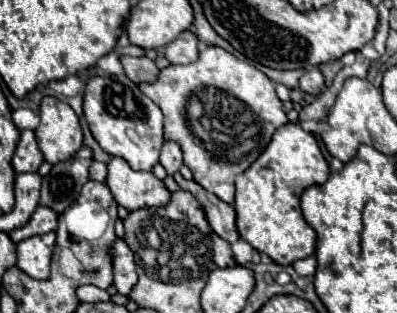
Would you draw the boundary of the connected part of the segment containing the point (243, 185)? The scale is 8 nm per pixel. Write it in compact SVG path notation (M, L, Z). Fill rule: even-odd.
M298 123L278 127L270 145L260 153L260 157L236 177L234 209L240 239L284 267L314 255L316 231L302 217L300 195L306 187L324 183L328 175L328 163L312 133L304 131Z

